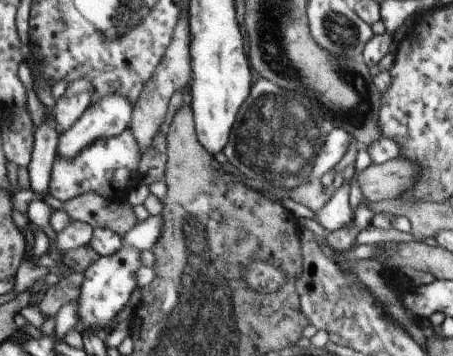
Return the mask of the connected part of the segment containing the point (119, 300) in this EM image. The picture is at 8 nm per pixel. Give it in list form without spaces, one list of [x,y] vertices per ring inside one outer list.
[[[123,246],[108,256],[99,256],[83,274],[83,281],[80,285],[80,294],[75,300],[78,307],[77,330],[93,330],[95,333],[117,313],[129,299],[131,290],[136,286],[135,271],[141,265],[139,262],[140,251],[135,248]]]

